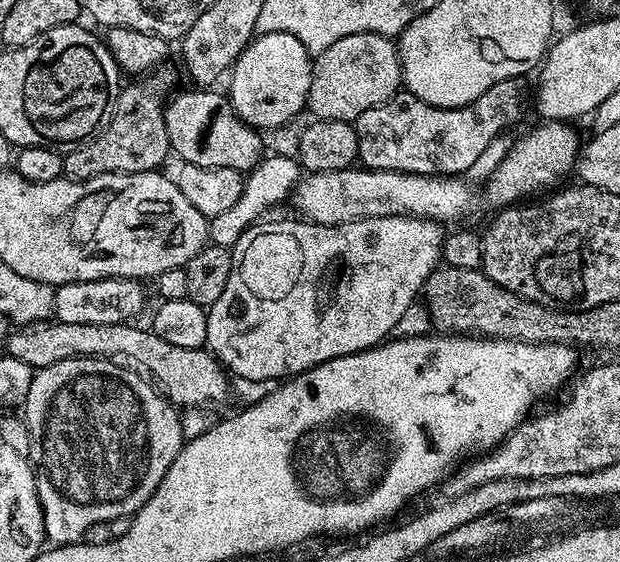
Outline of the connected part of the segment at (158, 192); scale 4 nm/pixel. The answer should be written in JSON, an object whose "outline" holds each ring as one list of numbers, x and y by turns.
{"outline":[[145,170,139,174,111,174,109,177,101,174,96,178,85,180,71,180,65,176,57,178,55,182,42,183,46,190,38,190,38,195,43,197,46,207,46,242,42,246,34,246,34,274,38,274,38,282,44,282,51,288,57,288,66,282,91,282,101,278,137,278,139,280,153,280,160,272,183,269,196,252,200,252,208,244,210,237,210,223,192,203,180,192,177,181,173,177,165,178,158,170]]}

